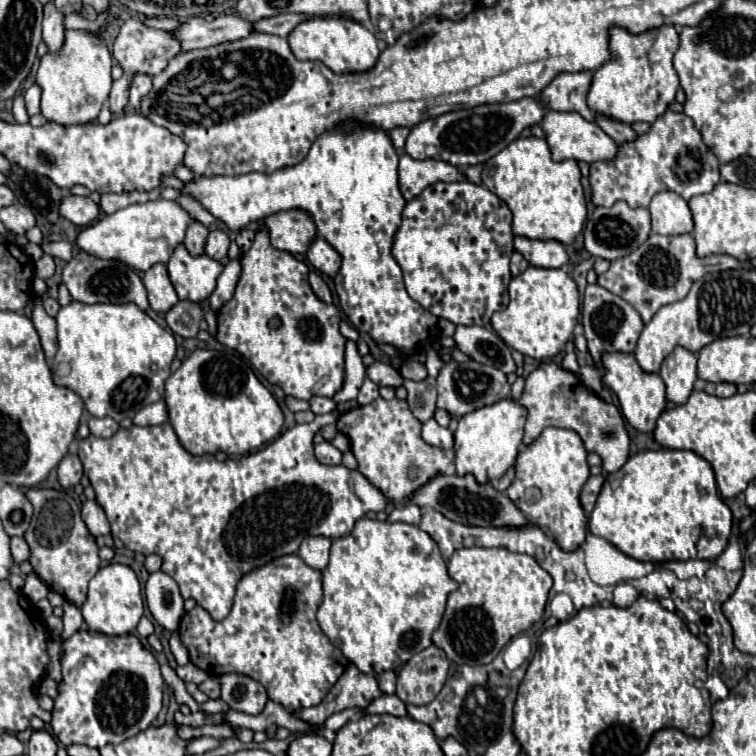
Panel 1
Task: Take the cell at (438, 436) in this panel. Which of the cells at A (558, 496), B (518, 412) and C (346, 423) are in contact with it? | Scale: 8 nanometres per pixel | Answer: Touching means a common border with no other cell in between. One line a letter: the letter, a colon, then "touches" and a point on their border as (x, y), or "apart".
A: apart
B: touches (453, 441)
C: touches (428, 443)

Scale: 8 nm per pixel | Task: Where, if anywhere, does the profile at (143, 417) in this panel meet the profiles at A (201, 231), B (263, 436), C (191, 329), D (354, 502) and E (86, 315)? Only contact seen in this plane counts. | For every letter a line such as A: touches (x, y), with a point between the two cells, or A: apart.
A: apart
B: touches (167, 409)
C: apart
D: touches (150, 425)
E: touches (147, 405)

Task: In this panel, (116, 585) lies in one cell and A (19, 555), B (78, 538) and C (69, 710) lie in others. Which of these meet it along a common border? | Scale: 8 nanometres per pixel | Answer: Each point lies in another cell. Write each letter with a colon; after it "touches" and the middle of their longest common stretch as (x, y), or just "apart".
A: apart
B: touches (88, 585)
C: touches (107, 635)

